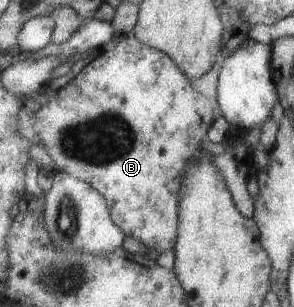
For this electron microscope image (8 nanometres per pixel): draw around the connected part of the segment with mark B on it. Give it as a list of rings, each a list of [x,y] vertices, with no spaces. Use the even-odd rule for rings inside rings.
[[[132,34],[113,36],[106,44],[98,48],[98,55],[90,62],[80,60],[78,57],[72,64],[72,68],[63,77],[56,77],[48,81],[42,90],[30,97],[24,97],[23,109],[21,110],[21,122],[19,129],[21,133],[34,144],[46,146],[46,150],[53,154],[56,169],[60,172],[74,175],[90,183],[100,194],[106,197],[114,222],[122,227],[126,236],[138,238],[148,250],[155,250],[159,254],[172,250],[174,252],[179,237],[181,200],[183,197],[183,185],[187,175],[199,165],[197,159],[203,155],[204,141],[207,134],[219,114],[217,99],[206,97],[196,92],[192,82],[186,73],[178,66],[178,63],[165,52],[142,44]]]

